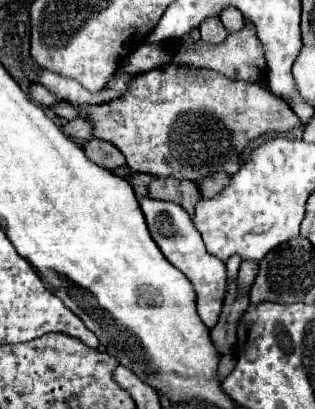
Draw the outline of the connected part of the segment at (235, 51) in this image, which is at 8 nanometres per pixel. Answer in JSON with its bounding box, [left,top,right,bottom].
[169,24,267,82]

